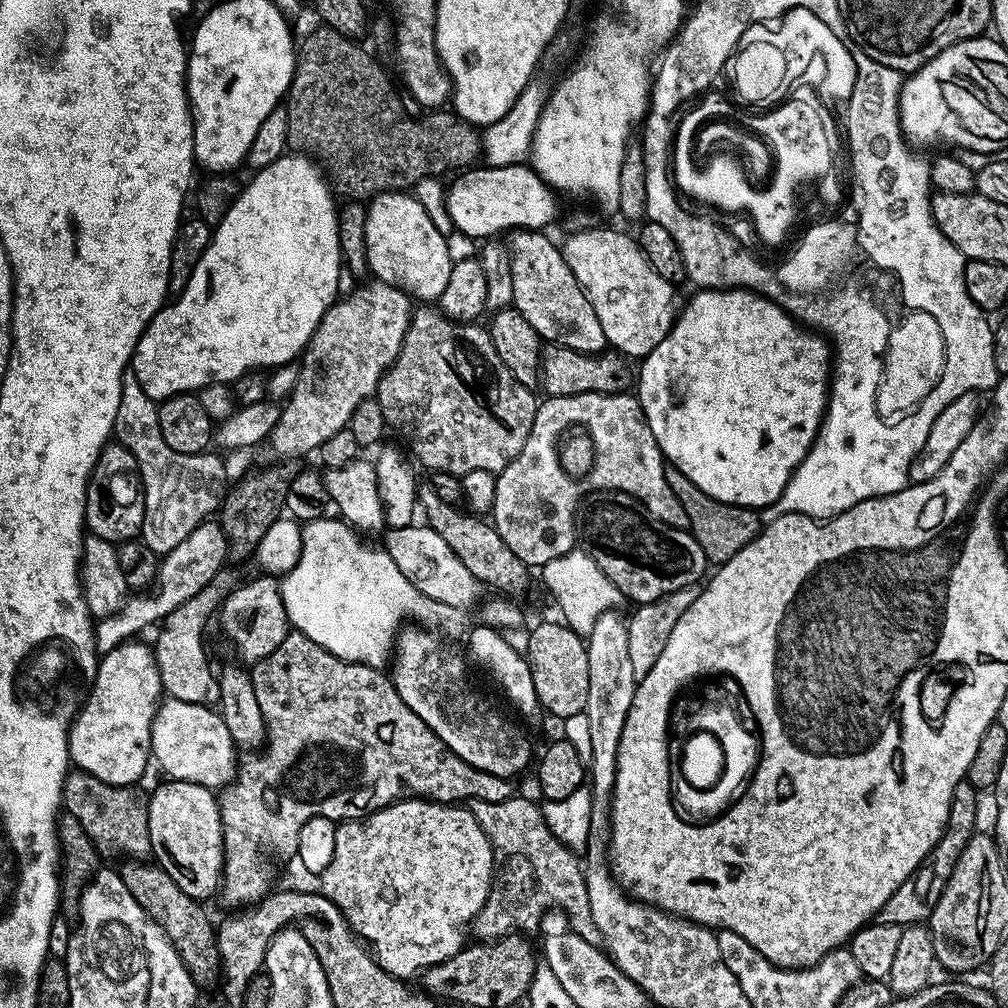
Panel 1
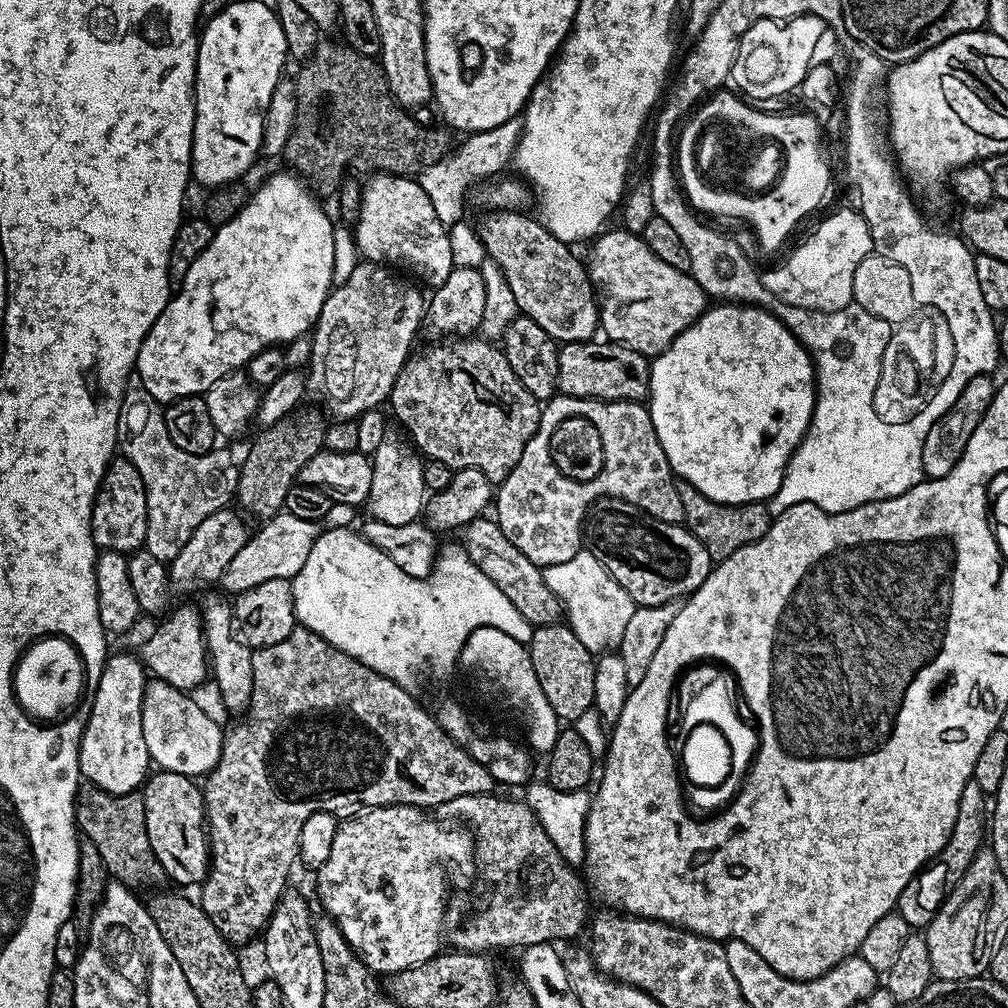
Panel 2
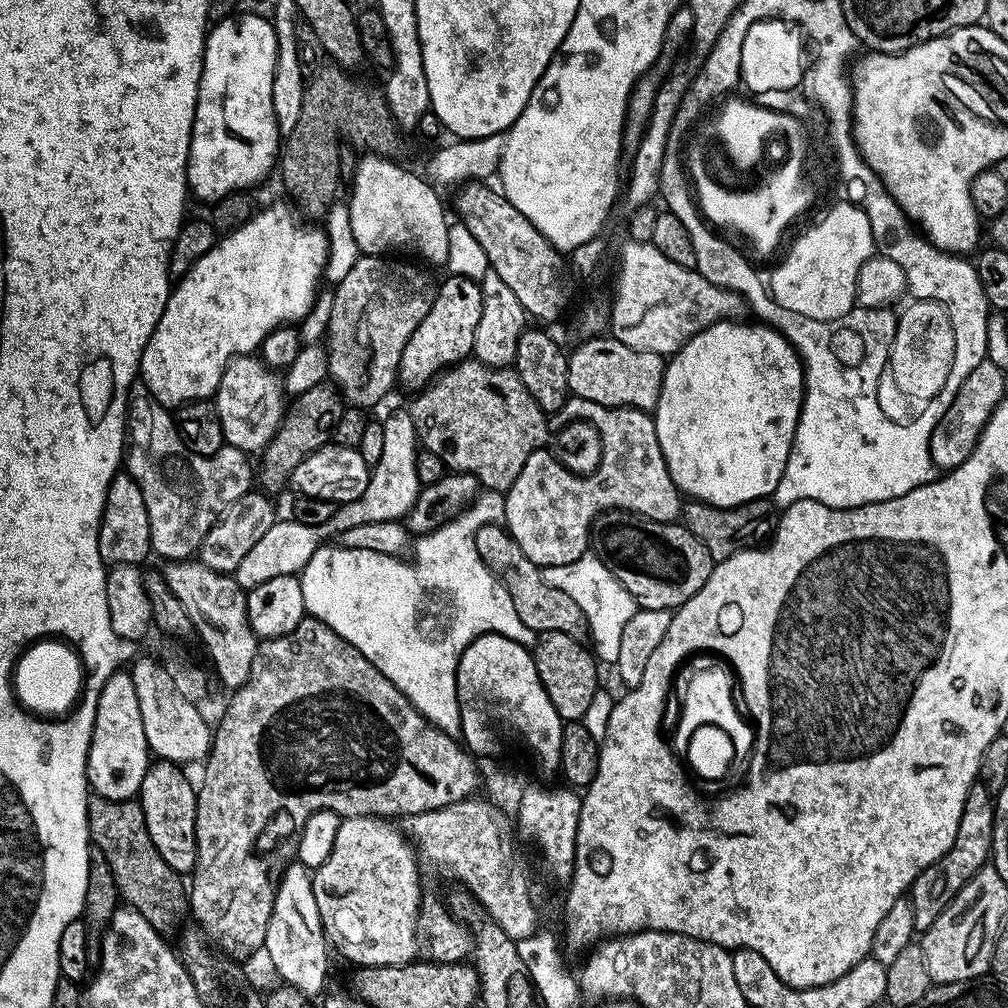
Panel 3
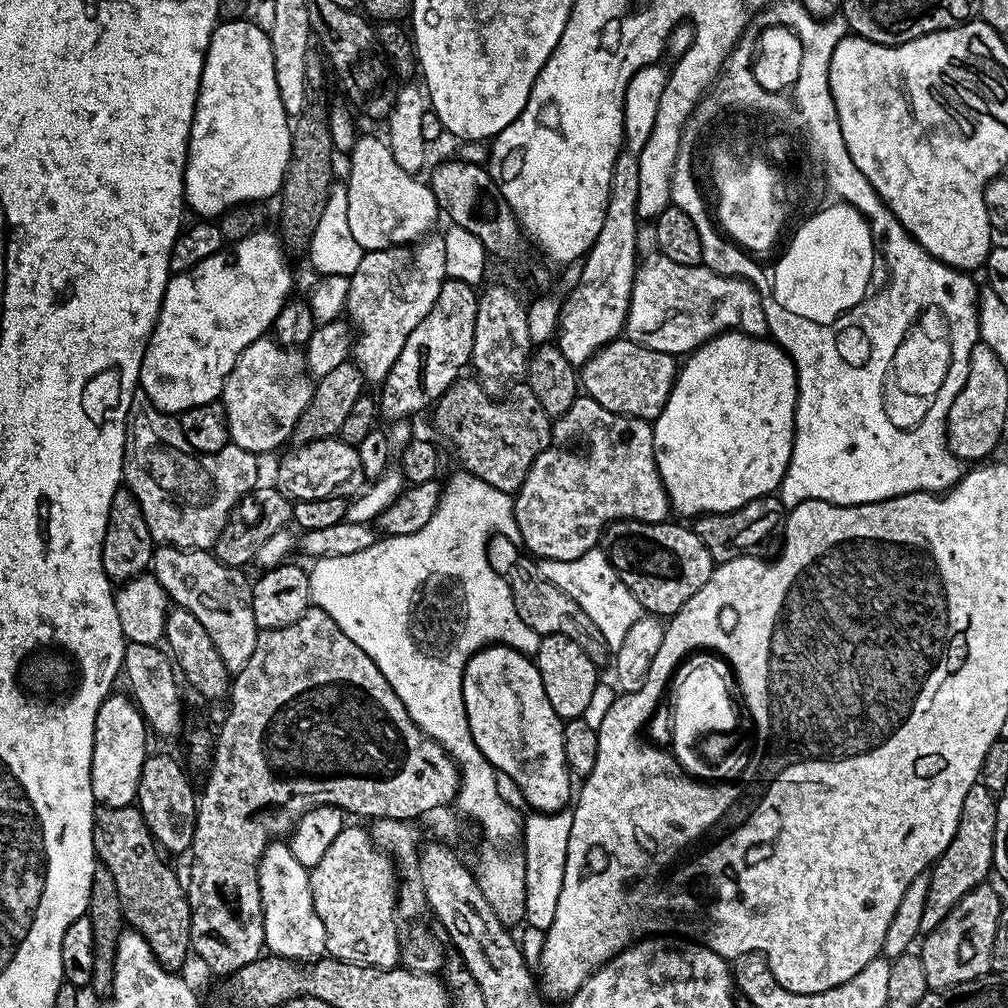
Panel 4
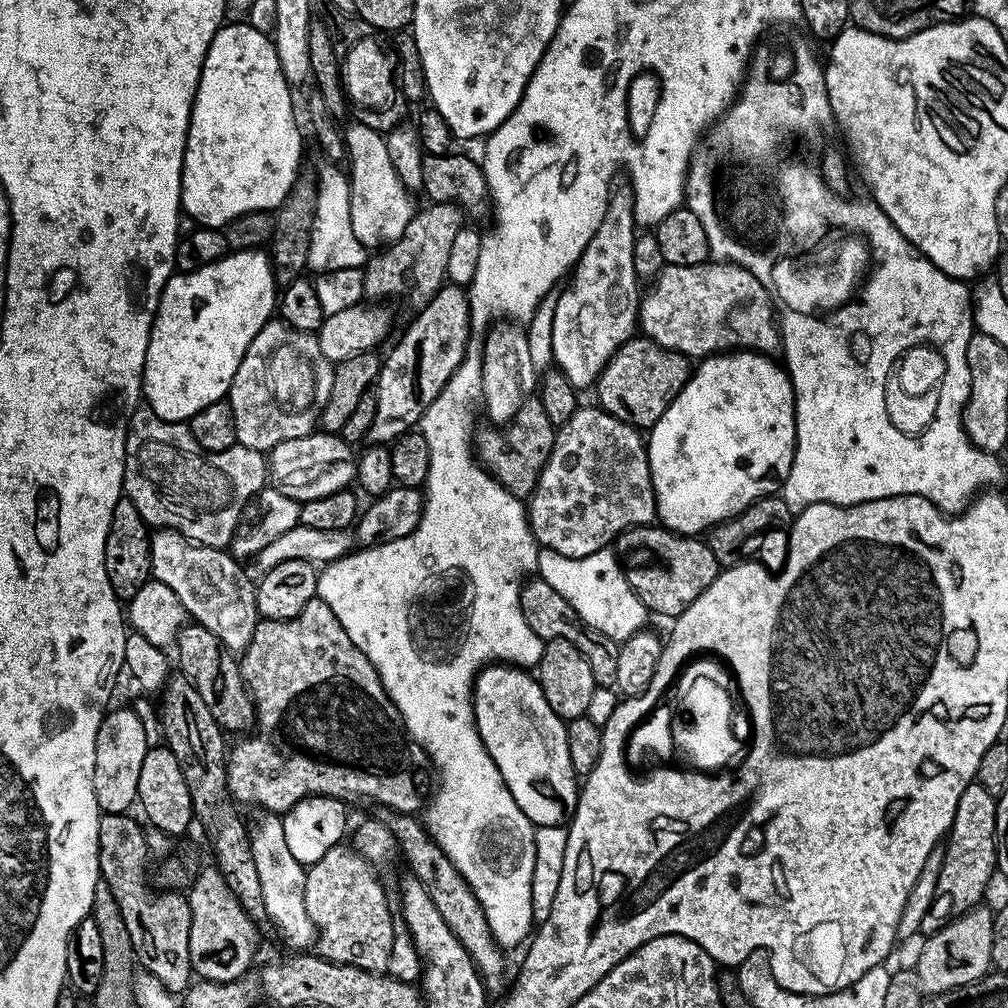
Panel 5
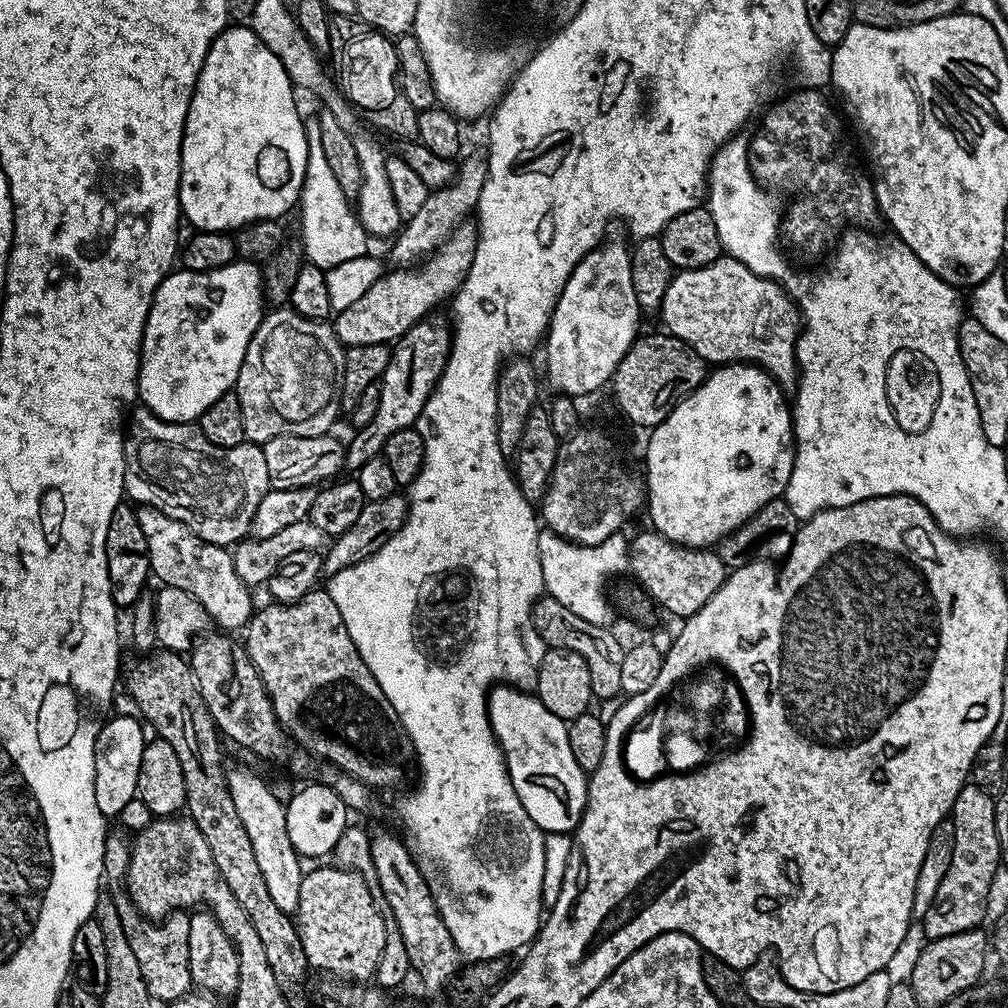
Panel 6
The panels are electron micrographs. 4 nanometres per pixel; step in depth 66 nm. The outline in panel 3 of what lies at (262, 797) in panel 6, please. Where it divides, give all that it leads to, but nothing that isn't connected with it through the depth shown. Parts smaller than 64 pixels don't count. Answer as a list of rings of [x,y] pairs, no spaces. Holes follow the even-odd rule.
[[[299,862],[289,863],[278,877],[276,897],[263,951],[268,952],[277,974],[284,979],[281,981],[287,987],[303,992],[308,998],[316,995],[319,997],[325,991],[323,988],[324,979],[328,976],[330,945],[318,914],[318,902],[314,902],[312,872]]]

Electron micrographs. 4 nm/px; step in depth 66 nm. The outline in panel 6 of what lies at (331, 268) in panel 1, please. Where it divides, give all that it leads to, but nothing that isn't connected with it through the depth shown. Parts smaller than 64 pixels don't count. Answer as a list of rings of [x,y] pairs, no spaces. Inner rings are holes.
[[[237,258],[225,268],[209,272],[169,272],[154,294],[140,343],[140,373],[136,387],[139,403],[166,422],[191,424],[199,421],[201,414],[210,410],[222,394],[235,389],[252,335],[265,315],[262,268],[251,260]]]

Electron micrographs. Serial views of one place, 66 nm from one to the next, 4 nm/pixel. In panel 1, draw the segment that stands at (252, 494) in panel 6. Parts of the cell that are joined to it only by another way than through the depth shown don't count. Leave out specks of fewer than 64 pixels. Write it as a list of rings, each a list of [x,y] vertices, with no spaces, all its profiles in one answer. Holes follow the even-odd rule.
[[[131,370],[125,372],[122,378],[114,436],[119,444],[130,450],[130,454],[134,454],[140,480],[144,484],[144,521],[139,539],[162,558],[174,550],[182,538],[205,523],[212,511],[215,513],[221,507],[229,487],[228,472],[211,451],[191,456],[178,454],[178,450],[170,450],[170,446],[166,446],[158,426],[157,401],[151,400],[146,390],[138,386],[138,378]]]

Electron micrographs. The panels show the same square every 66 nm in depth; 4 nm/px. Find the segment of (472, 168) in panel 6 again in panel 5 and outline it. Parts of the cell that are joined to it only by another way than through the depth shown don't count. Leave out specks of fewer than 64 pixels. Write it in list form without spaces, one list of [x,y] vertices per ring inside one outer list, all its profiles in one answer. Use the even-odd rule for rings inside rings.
[[[429,203],[428,208],[417,211],[406,226],[405,232],[400,238],[389,244],[387,247],[381,247],[369,259],[364,273],[364,295],[372,302],[388,302],[391,296],[404,296],[408,292],[410,299],[416,303],[416,306],[423,306],[432,299],[432,295],[439,290],[445,283],[444,275],[448,272],[448,263],[452,260],[452,251],[456,248],[456,239],[460,236],[460,227],[466,221],[465,213],[459,204],[433,204]]]

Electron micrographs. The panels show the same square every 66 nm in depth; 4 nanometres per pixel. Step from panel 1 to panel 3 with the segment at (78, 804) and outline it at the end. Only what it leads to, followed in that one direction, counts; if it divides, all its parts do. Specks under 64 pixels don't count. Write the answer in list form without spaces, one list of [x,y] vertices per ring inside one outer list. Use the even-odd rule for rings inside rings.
[[[95,794],[89,795],[88,835],[94,847],[102,850],[102,854],[105,855],[114,876],[114,882],[117,884],[119,899],[127,907],[140,912],[142,918],[146,918],[146,922],[150,922],[150,926],[154,926],[161,934],[168,934],[171,928],[179,929],[185,923],[184,916],[186,920],[190,912],[185,881],[184,884],[180,881],[183,880],[181,873],[170,870],[170,866],[162,862],[162,854],[158,854],[158,846],[154,846],[150,838],[150,830],[146,830],[146,814],[142,810],[139,799],[111,800]]]

